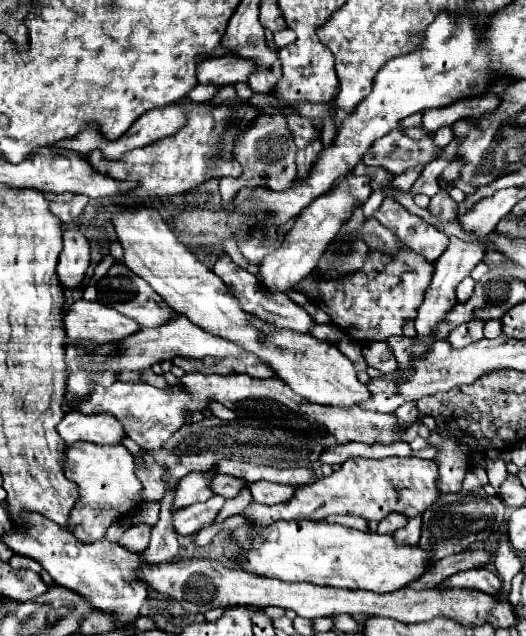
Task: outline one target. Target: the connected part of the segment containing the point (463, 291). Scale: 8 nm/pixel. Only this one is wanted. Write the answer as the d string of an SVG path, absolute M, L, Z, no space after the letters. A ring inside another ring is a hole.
M465 278L465 280L457 286L457 300L459 300L459 302L467 302L469 296L473 294L473 286L475 286L475 280L473 280L473 278Z

